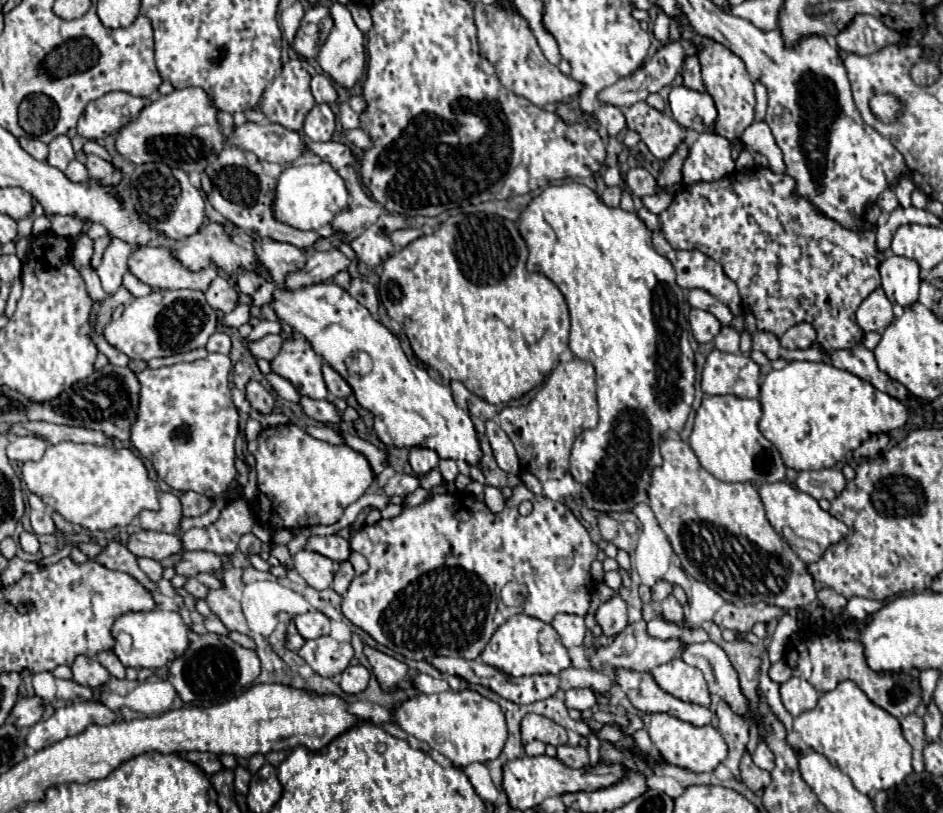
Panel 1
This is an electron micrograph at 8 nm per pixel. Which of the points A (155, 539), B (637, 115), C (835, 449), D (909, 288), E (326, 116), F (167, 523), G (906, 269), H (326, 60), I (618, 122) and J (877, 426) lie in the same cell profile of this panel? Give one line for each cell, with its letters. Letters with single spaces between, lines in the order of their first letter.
A
B
C J
D G
E
F
H
I

